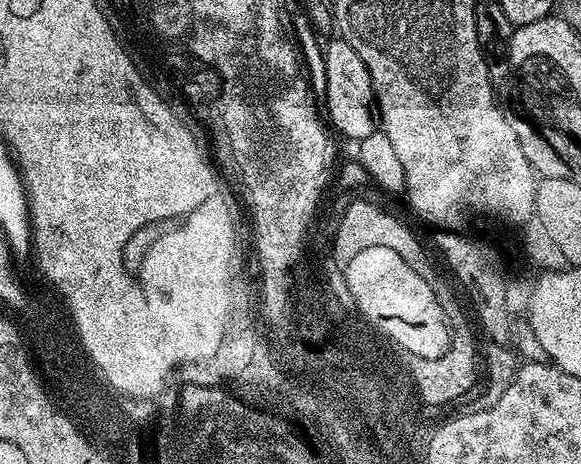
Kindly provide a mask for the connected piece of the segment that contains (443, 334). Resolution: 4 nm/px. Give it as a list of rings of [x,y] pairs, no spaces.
[[[362,249],[343,271],[343,282],[353,295],[356,310],[384,339],[417,360],[437,359],[448,352],[450,336],[435,293],[394,249]]]

